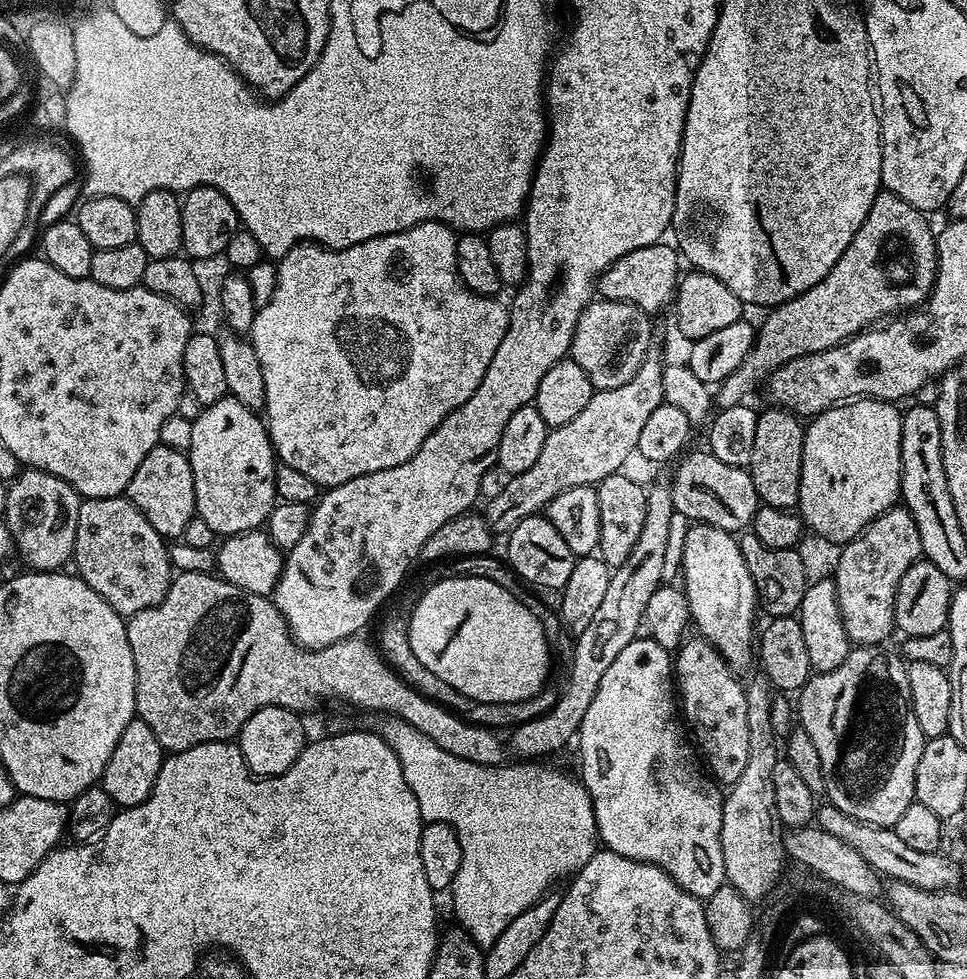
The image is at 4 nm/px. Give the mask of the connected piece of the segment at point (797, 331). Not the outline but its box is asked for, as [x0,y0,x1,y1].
[715,191,936,409]

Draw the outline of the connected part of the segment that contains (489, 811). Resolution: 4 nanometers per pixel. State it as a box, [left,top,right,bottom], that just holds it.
[404,750,598,950]

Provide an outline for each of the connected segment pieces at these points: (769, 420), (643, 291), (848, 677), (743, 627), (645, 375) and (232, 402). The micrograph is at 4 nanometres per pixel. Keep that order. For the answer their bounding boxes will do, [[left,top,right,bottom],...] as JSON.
[[747,406,805,509],[599,242,682,314],[798,646,926,828],[680,523,758,670],[488,342,664,534],[186,395,278,538]]

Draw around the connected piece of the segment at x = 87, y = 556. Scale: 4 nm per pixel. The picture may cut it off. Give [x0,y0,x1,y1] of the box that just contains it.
[75,495,174,618]

